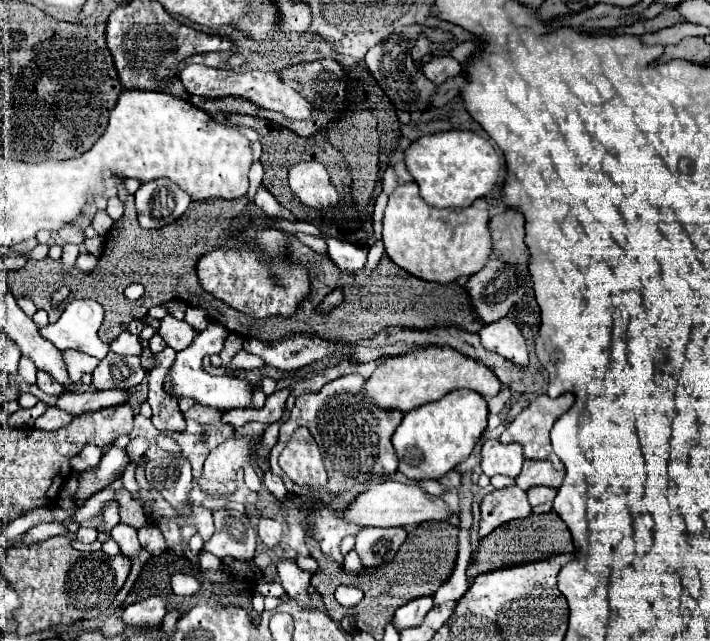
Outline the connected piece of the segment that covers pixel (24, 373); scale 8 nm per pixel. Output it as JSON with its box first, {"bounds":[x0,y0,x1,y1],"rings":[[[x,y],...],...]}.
{"bounds":[18,356,36,384],"rings":[[[22,356],[18,366],[18,373],[24,379],[27,384],[36,384],[36,375],[33,370],[34,367],[27,367],[27,357]]]}

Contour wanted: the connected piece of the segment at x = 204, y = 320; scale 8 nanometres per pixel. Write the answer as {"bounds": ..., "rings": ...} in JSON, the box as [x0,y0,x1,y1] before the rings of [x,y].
{"bounds":[184,307,209,330],"rings":[[[200,307],[188,308],[186,310],[186,318],[184,318],[194,330],[204,330],[209,325],[209,318],[206,310]]]}

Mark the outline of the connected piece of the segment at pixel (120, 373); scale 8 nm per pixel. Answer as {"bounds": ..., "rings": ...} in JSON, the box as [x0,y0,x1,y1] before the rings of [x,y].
{"bounds":[92,352,146,390],"rings":[[[108,352],[106,358],[92,372],[92,386],[96,390],[112,390],[112,388],[130,390],[142,382],[144,374],[146,372],[140,366],[138,356],[120,356]]]}

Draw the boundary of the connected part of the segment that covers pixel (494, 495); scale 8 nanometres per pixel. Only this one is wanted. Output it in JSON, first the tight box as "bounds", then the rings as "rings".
{"bounds":[480,486,532,538],"rings":[[[518,486],[502,488],[490,492],[482,506],[480,516],[480,538],[490,534],[494,528],[502,526],[504,522],[516,520],[516,518],[528,518],[532,514],[532,506],[526,498],[526,492]]]}

